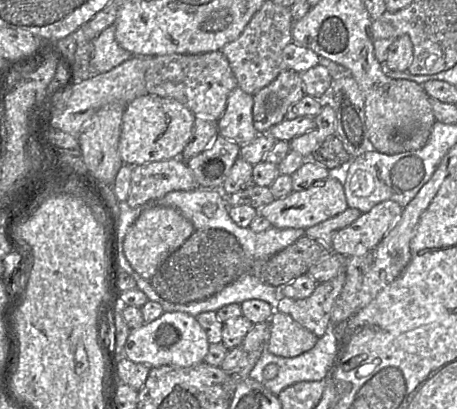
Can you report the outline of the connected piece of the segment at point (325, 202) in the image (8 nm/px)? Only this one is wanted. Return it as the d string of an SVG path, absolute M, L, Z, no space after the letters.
M332 173L325 180L314 183L302 191L293 191L287 196L275 199L259 210L259 214L271 223L271 227L286 229L308 229L341 214L348 208L344 187L339 173Z

